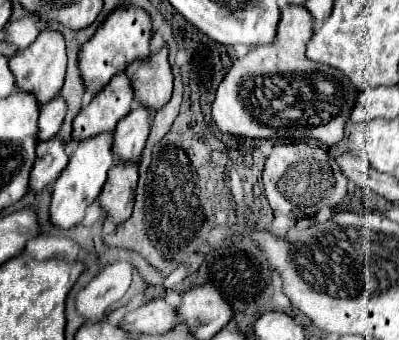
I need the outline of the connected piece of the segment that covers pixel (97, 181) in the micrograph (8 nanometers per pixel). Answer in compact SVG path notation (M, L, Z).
M112 132L94 136L90 140L84 140L78 144L74 154L70 156L68 166L62 170L60 178L52 184L52 200L50 200L50 222L56 228L68 230L84 218L86 208L98 198L108 170L114 166L114 156L112 156Z

